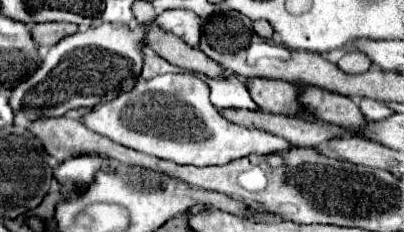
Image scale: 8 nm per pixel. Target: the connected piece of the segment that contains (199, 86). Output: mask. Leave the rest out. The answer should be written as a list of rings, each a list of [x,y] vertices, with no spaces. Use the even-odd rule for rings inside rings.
[[[165,73],[149,81],[139,81],[129,93],[121,93],[113,101],[97,105],[83,117],[83,123],[115,143],[159,159],[169,159],[177,165],[225,165],[233,159],[249,157],[251,153],[269,155],[293,149],[283,137],[227,121],[211,105],[207,83],[191,73]]]

